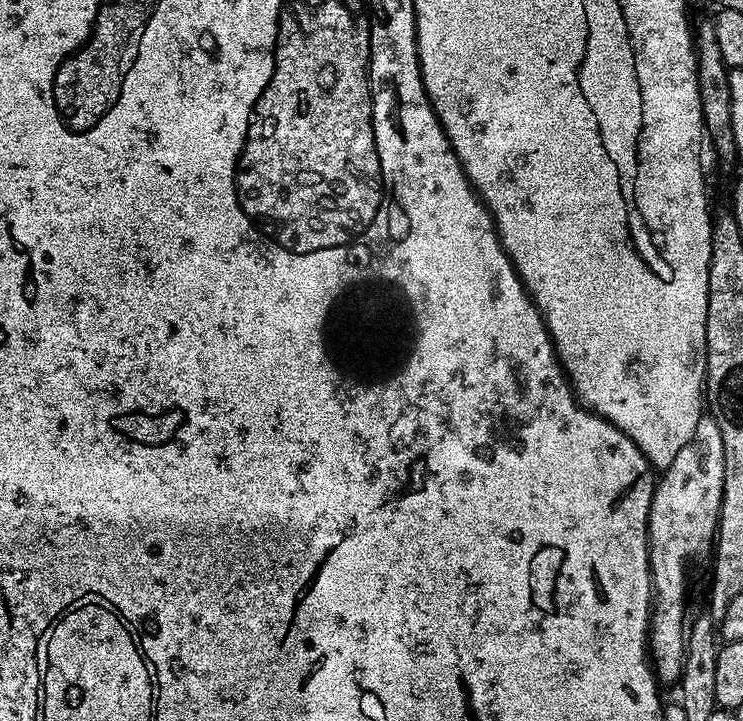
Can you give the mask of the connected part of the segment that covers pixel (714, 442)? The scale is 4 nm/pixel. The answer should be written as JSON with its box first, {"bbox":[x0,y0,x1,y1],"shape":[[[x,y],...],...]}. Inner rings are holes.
{"bbox":[648,414,726,685],"shape":[[[702,414],[694,426],[694,438],[678,450],[670,467],[657,479],[648,515],[648,557],[652,562],[652,618],[650,621],[650,660],[661,681],[675,685],[680,679],[686,647],[684,595],[688,592],[688,563],[707,557],[714,548],[716,527],[720,521],[722,490],[726,478],[726,450],[722,446],[722,430],[710,414]]]}

